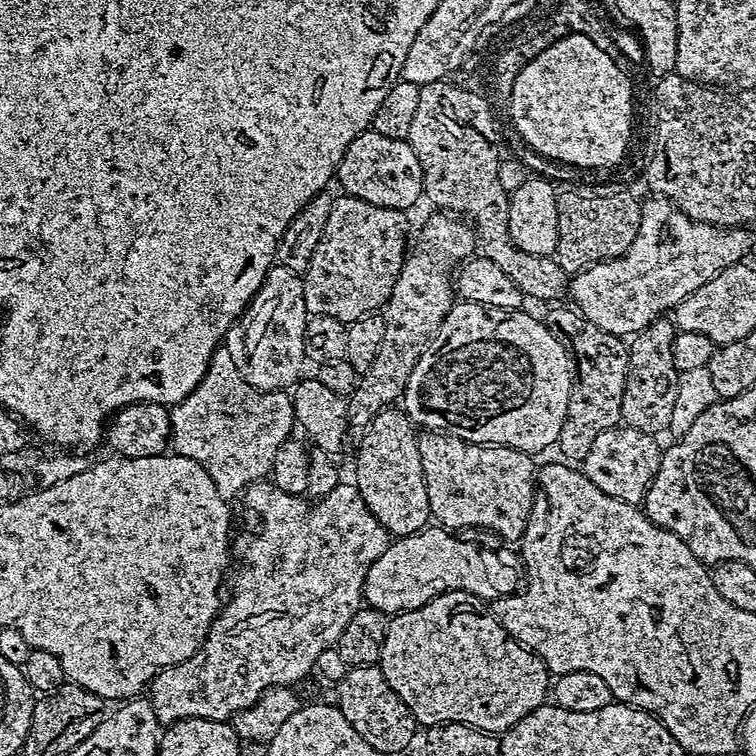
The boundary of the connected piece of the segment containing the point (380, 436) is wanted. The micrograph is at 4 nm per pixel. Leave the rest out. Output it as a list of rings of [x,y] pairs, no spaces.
[[[393,406],[379,412],[374,422],[366,430],[366,434],[359,440],[356,452],[356,489],[362,494],[362,502],[382,522],[382,526],[393,537],[399,538],[420,532],[429,527],[432,511],[430,498],[426,498],[426,478],[422,474],[422,454],[418,454],[418,428],[413,424],[407,412]]]

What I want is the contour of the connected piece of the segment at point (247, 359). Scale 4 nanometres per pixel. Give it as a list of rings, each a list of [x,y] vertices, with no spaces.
[[[273,263],[248,308],[236,319],[226,337],[226,347],[242,378],[260,391],[278,392],[300,383],[306,357],[304,335],[310,313],[306,310],[304,282],[297,273]]]

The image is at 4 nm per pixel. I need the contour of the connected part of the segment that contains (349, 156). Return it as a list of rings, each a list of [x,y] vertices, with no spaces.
[[[371,130],[350,142],[342,154],[342,162],[336,167],[335,179],[338,184],[340,180],[339,191],[343,195],[362,198],[362,202],[370,202],[374,206],[409,210],[416,203],[421,203],[424,194],[422,166],[408,141],[386,138],[386,134]]]

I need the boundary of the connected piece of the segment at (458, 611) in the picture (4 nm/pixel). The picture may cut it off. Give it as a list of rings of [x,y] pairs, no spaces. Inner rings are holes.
[[[444,592],[440,596],[436,596],[430,602],[426,602],[426,606],[418,606],[409,612],[402,612],[393,615],[387,621],[388,629],[385,632],[385,644],[382,646],[382,652],[378,667],[382,670],[382,674],[386,678],[386,682],[390,682],[390,690],[394,690],[394,694],[398,694],[398,698],[402,698],[402,702],[406,702],[406,706],[410,710],[410,714],[416,719],[417,725],[431,726],[434,724],[465,724],[471,728],[477,728],[483,732],[493,734],[503,734],[508,729],[513,728],[522,718],[526,718],[526,714],[530,714],[534,710],[541,708],[550,696],[550,673],[548,667],[542,662],[542,658],[538,658],[526,646],[522,646],[515,640],[498,622],[498,618],[492,613],[491,607],[485,601],[479,600],[474,594],[469,592]]]

